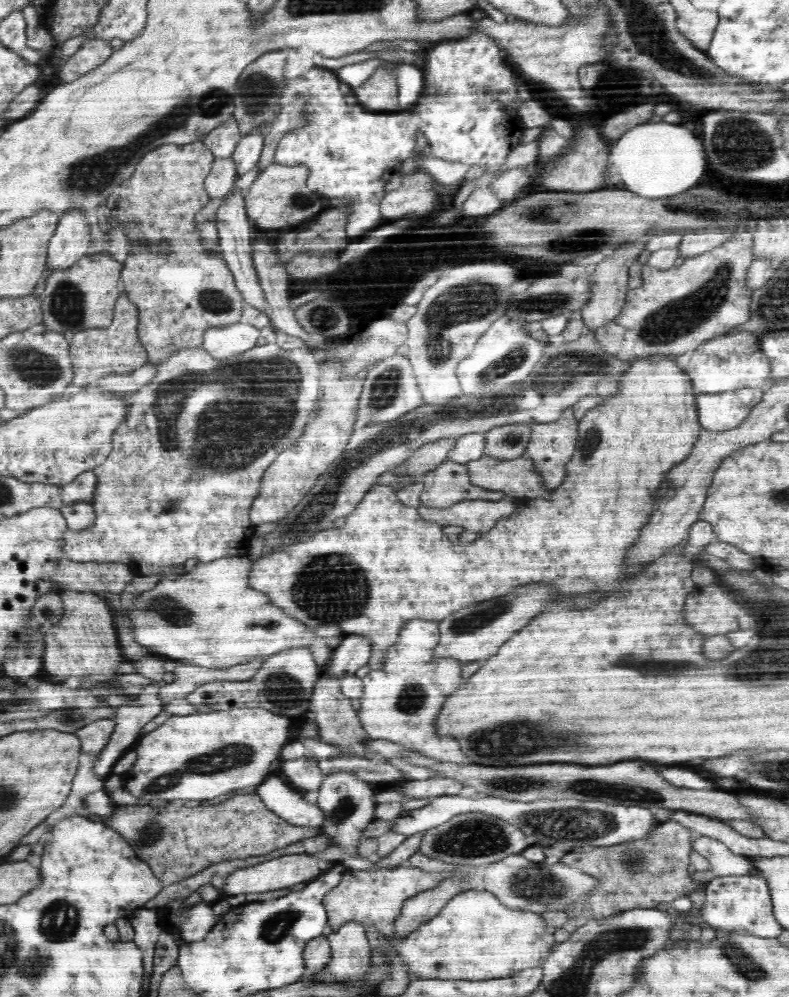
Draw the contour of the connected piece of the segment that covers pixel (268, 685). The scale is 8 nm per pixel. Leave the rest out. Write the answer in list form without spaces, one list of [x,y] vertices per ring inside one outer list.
[[[290,648],[278,654],[272,654],[264,658],[264,668],[258,670],[256,678],[251,678],[260,693],[260,706],[280,716],[302,719],[308,715],[310,697],[313,693],[314,684],[323,672],[317,669],[317,664],[312,653],[307,648]]]

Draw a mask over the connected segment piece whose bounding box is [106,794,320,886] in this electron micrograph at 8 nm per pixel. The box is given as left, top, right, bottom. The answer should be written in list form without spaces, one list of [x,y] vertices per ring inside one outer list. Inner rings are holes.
[[[256,794],[234,796],[222,804],[200,808],[178,808],[172,803],[165,808],[117,806],[106,823],[122,835],[138,859],[148,864],[163,886],[174,884],[224,860],[249,858],[256,854],[264,856],[320,832],[319,827],[294,826],[282,820],[270,812]]]

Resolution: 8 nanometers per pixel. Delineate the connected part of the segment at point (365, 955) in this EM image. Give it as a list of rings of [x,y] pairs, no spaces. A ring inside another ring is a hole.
[[[346,922],[329,934],[330,962],[325,967],[332,977],[347,981],[371,969],[371,944],[360,922]]]

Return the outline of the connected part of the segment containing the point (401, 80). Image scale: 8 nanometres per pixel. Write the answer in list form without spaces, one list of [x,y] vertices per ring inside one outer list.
[[[406,63],[398,68],[398,98],[402,108],[416,106],[425,88],[425,73],[421,67]]]

